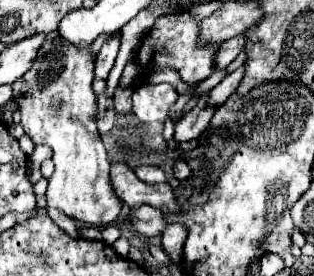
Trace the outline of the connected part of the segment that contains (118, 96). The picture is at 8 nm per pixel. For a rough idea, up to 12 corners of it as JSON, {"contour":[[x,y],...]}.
{"contour":[[132,87],[116,89],[114,109],[132,113]]}

